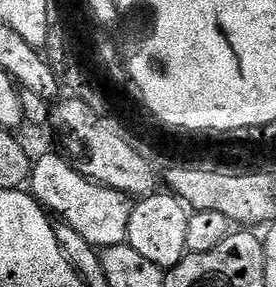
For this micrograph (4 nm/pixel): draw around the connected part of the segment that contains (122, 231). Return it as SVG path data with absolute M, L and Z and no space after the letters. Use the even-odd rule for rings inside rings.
M63 154L44 155L30 167L30 194L45 211L57 220L78 229L97 249L115 249L127 244L133 200L118 189L103 187L75 170Z

